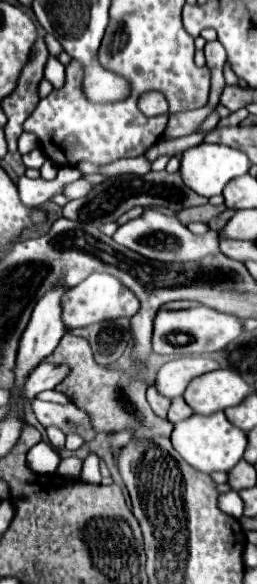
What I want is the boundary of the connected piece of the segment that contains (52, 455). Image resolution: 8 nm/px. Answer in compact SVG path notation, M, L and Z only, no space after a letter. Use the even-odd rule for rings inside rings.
M40 441L40 443L36 443L28 451L26 461L28 461L28 467L30 469L34 469L40 475L46 475L46 473L54 473L58 469L62 457L60 457L60 453L52 445Z

